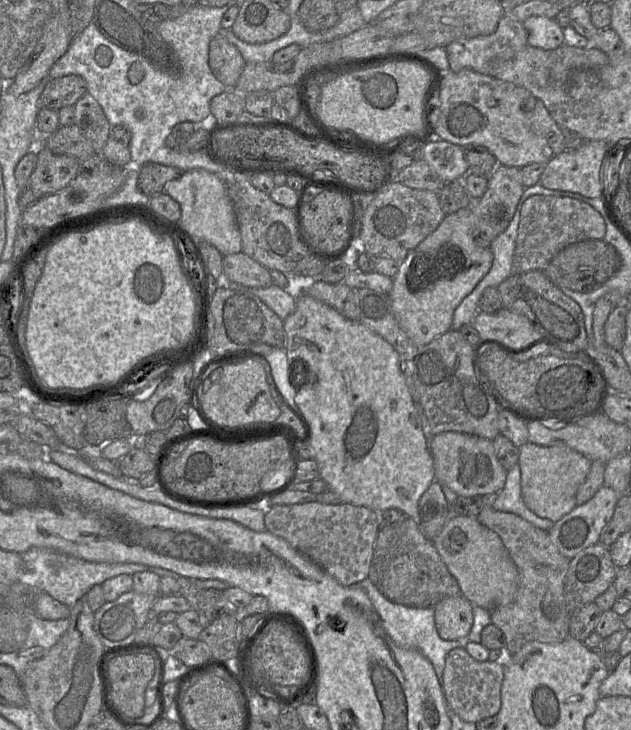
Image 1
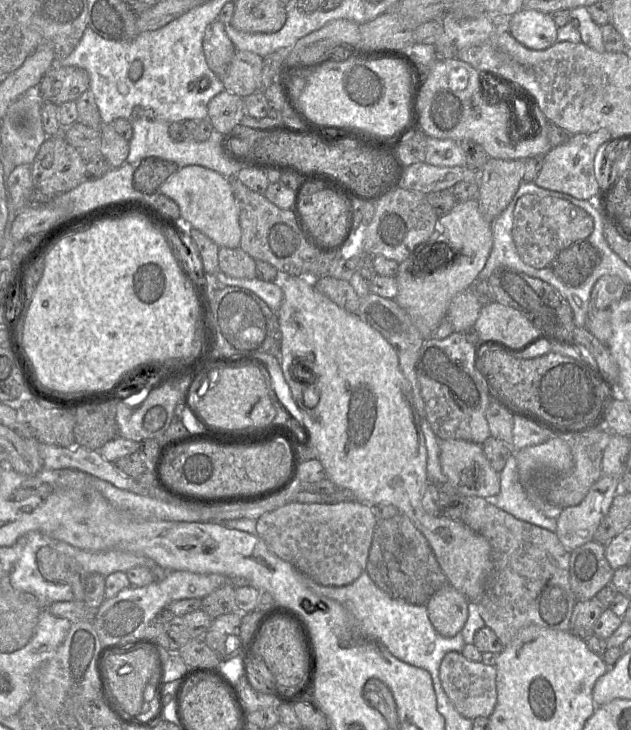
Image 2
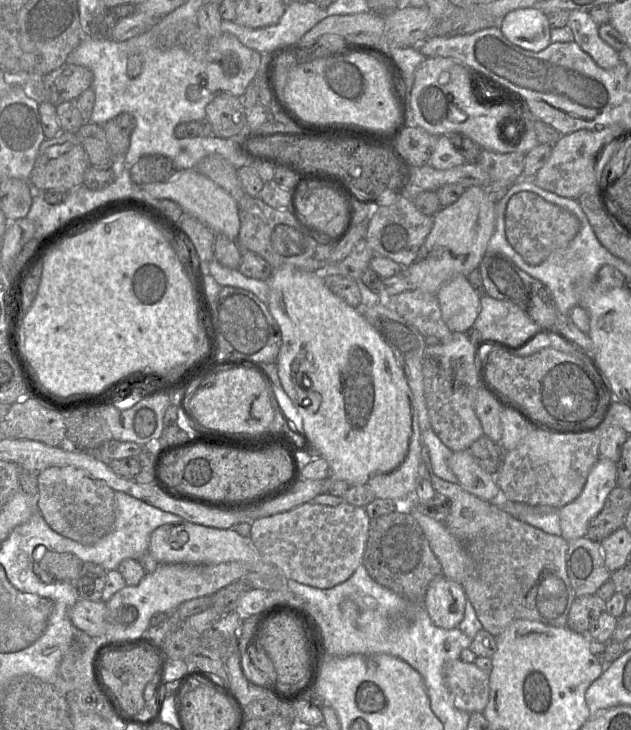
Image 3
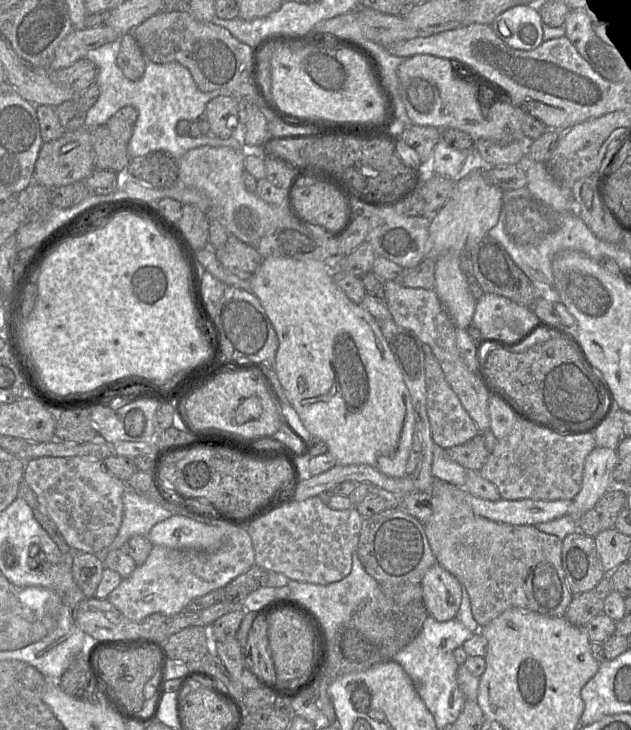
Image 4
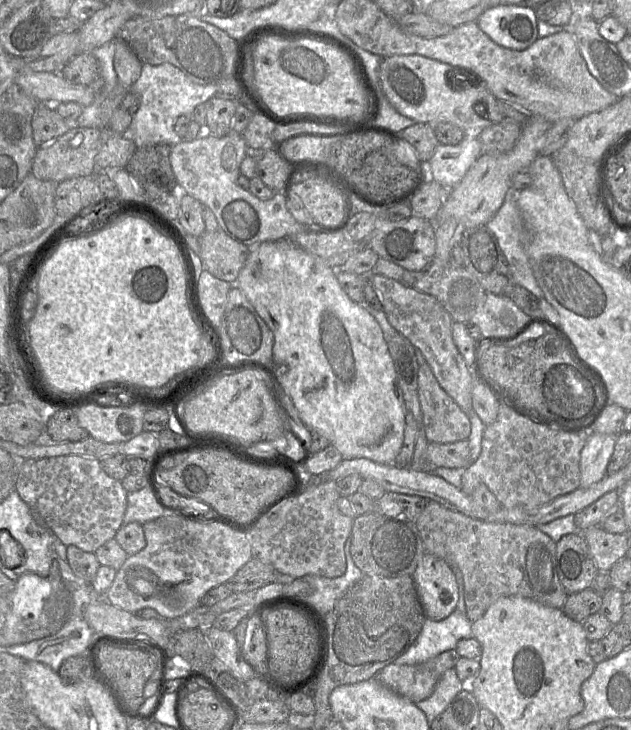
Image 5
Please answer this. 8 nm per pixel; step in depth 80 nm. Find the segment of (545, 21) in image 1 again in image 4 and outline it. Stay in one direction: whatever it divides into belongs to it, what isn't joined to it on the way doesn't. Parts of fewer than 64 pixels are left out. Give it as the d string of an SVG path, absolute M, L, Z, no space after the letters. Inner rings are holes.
M520 4L495 18L490 27L508 46L530 51L543 42L543 23L536 5Z

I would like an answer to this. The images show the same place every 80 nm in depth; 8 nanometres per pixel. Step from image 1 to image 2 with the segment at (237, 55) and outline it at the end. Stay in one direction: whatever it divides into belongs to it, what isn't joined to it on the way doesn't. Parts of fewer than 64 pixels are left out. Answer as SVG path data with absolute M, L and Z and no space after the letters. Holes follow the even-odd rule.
M220 20L210 23L204 32L203 51L209 68L220 78L224 76L236 48L225 33Z

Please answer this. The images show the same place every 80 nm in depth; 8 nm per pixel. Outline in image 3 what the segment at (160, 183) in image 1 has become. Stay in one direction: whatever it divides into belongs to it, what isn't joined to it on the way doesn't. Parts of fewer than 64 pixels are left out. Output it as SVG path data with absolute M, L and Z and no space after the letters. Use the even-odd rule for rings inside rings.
M163 154L142 156L129 169L131 180L137 186L167 182L179 171L173 160Z

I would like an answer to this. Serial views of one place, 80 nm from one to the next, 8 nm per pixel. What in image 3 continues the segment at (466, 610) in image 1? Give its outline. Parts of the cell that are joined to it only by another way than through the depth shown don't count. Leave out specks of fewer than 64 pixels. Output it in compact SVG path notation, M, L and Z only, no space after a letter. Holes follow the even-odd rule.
M444 575L435 578L428 586L423 605L437 627L453 629L464 617L466 595L461 583Z

